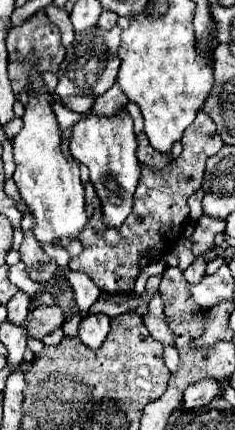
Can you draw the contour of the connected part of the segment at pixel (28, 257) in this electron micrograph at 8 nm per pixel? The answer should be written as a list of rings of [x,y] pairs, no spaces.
[[[32,231],[24,233],[24,243],[20,247],[20,253],[22,253],[22,261],[28,267],[30,279],[34,279],[38,283],[44,283],[44,281],[52,279],[52,275],[56,271],[56,263],[40,249]]]

